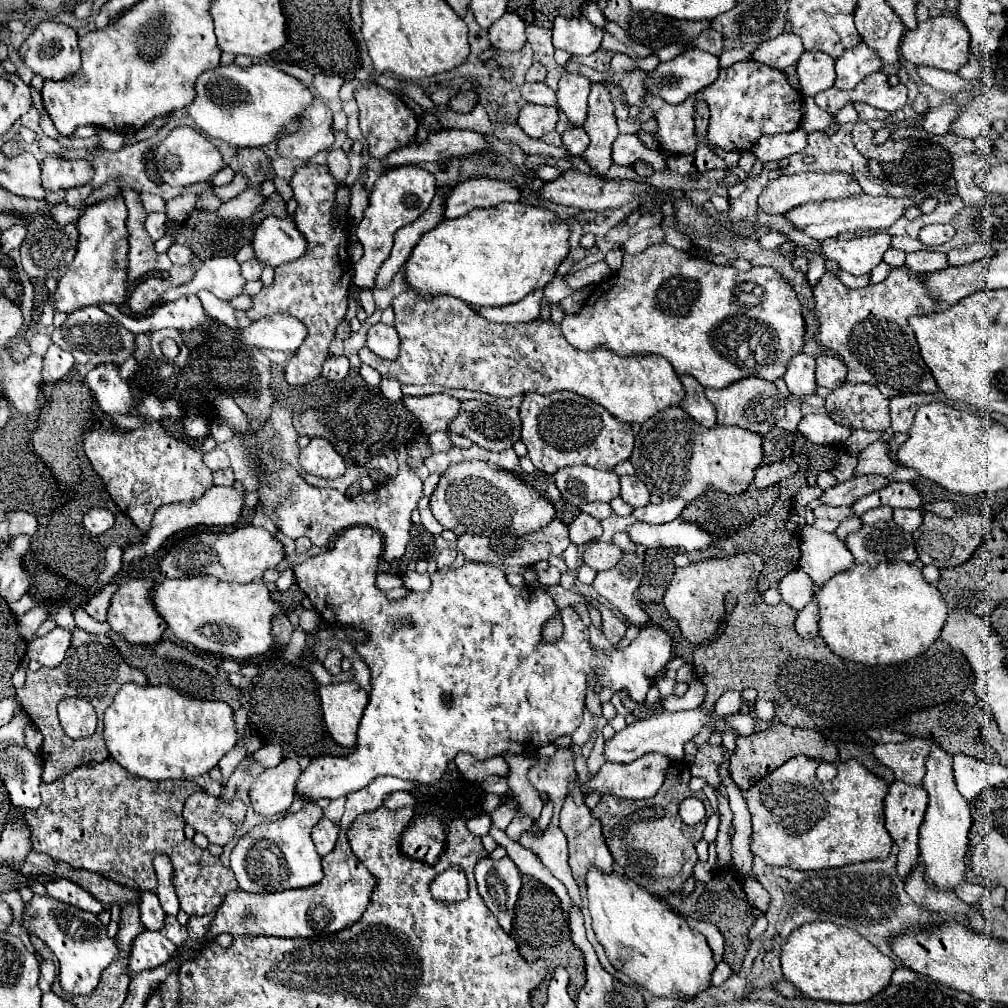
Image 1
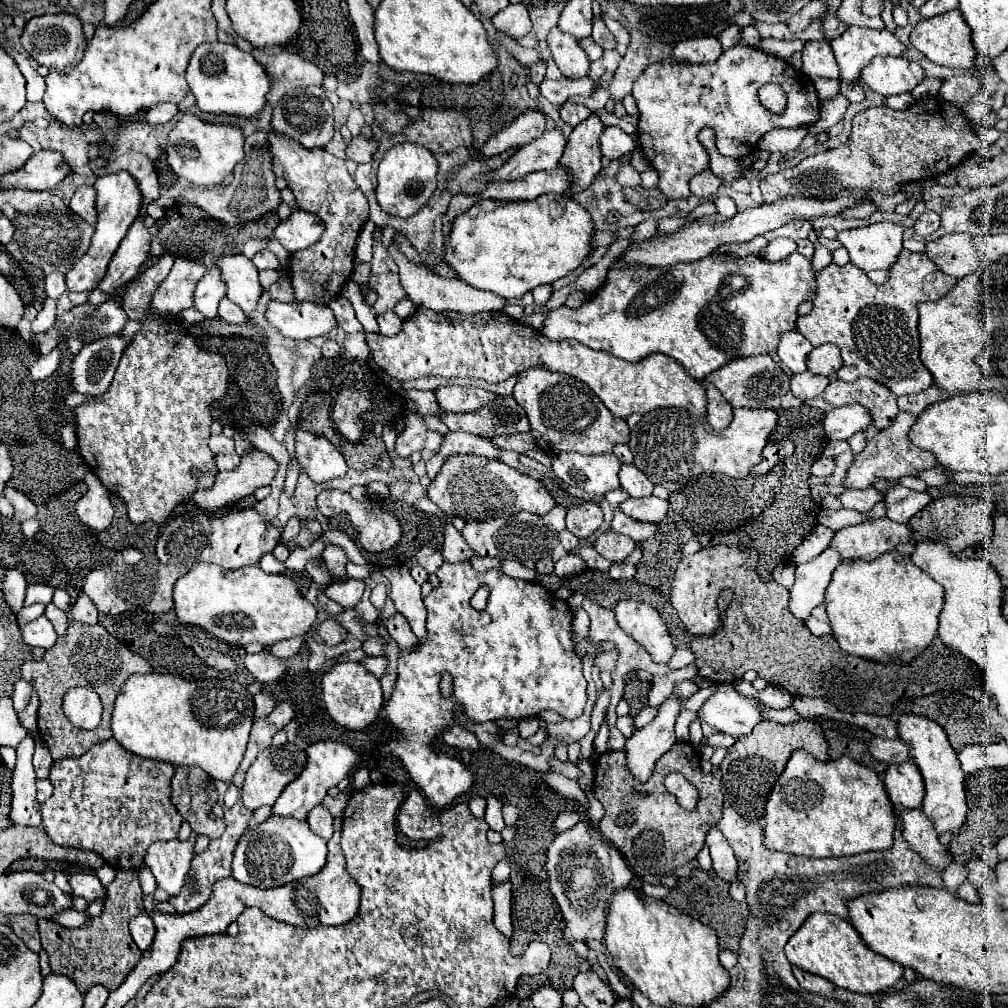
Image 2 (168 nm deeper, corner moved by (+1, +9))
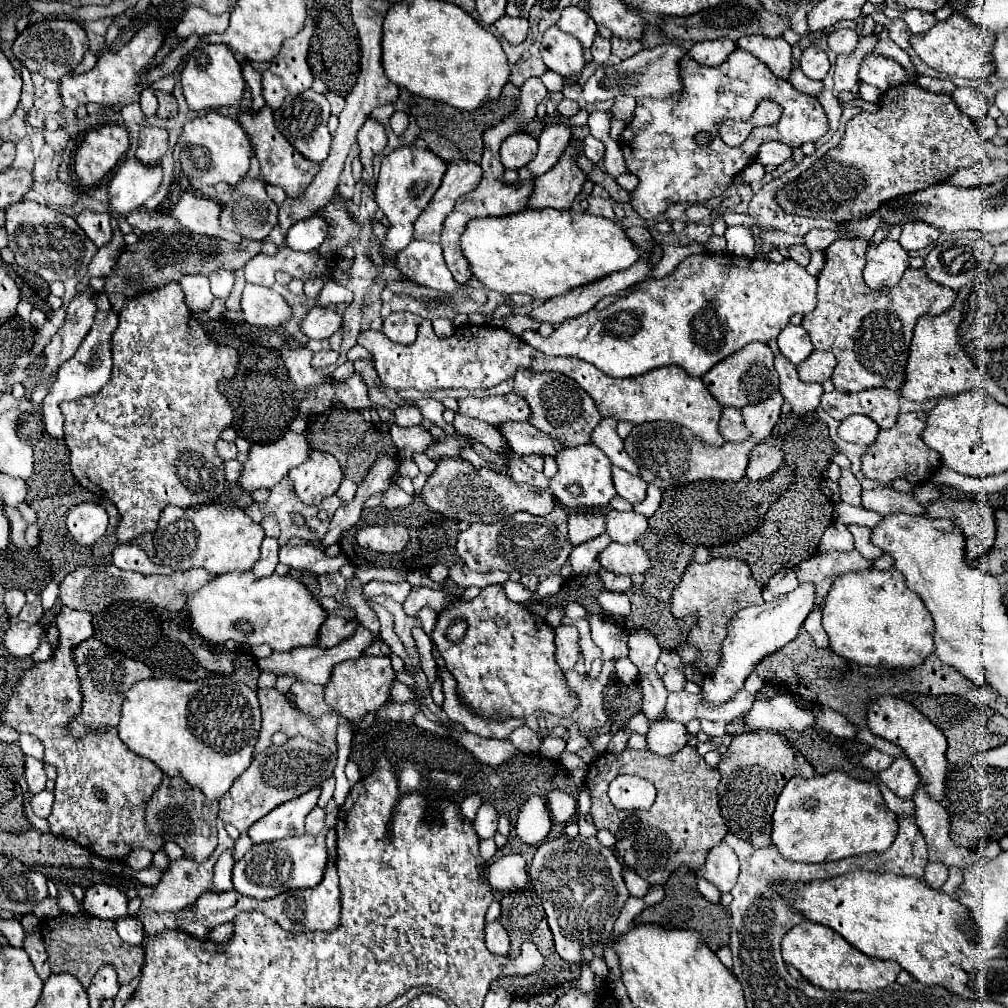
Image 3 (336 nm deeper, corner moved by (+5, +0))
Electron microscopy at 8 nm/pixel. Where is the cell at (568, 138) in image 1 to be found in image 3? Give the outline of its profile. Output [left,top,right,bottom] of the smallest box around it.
[558,100,580,118]

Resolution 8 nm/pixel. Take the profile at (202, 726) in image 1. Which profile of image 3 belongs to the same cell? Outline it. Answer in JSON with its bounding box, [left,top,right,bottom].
[118,676,260,800]

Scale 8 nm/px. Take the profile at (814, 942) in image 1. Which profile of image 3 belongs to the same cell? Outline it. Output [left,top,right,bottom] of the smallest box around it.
[782,920,902,992]

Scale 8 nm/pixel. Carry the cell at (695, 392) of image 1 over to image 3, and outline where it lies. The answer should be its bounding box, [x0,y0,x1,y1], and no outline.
[720,406,748,442]

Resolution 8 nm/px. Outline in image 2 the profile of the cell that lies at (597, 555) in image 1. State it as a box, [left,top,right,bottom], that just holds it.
[594,531,636,563]

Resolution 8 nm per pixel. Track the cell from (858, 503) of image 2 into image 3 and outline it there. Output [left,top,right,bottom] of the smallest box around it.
[862,486,924,514]

